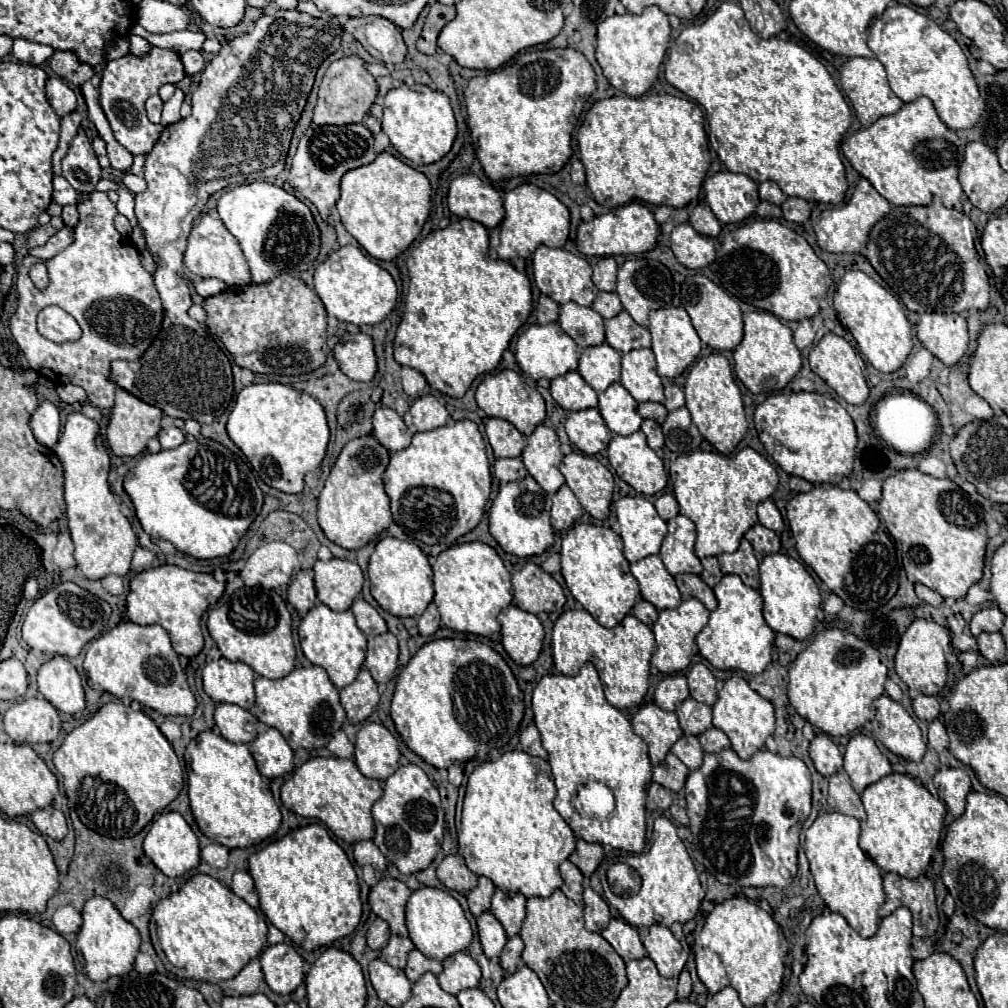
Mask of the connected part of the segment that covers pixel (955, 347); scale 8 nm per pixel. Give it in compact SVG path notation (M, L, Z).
M924 312L916 336L944 366L954 366L968 350L968 326L960 314Z

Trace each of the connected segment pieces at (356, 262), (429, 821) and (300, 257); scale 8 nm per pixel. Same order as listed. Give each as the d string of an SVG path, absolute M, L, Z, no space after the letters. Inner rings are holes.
M342 246L338 252L332 252L314 272L314 290L316 294L320 296L320 300L324 302L326 306L326 312L334 318L338 318L340 322L346 322L346 324L356 324L356 326L362 326L362 324L378 324L382 322L394 308L396 300L398 300L398 290L396 290L396 284L392 280L392 276L380 268L370 256L366 256L360 248L356 246Z
M416 764L400 766L386 782L382 798L372 806L376 822L374 844L402 874L414 874L432 864L444 838L444 810L440 794L426 772Z
M258 180L224 192L216 208L226 230L238 240L244 252L252 284L266 284L280 274L300 276L314 264L320 250L320 232L312 212L296 196Z

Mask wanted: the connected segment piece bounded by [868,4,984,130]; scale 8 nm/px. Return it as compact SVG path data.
M904 4L890 6L870 26L868 46L884 64L888 84L902 102L914 102L920 96L930 98L942 122L952 130L972 128L978 122L984 102L968 68L968 60L958 42L932 18Z

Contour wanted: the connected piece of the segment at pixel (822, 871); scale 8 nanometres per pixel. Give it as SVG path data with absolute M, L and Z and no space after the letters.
M838 812L822 814L806 830L804 852L810 862L810 872L814 876L816 888L832 912L842 914L848 924L864 938L876 934L880 916L878 910L884 904L882 872L870 856L866 856L858 846L860 822L852 816Z

